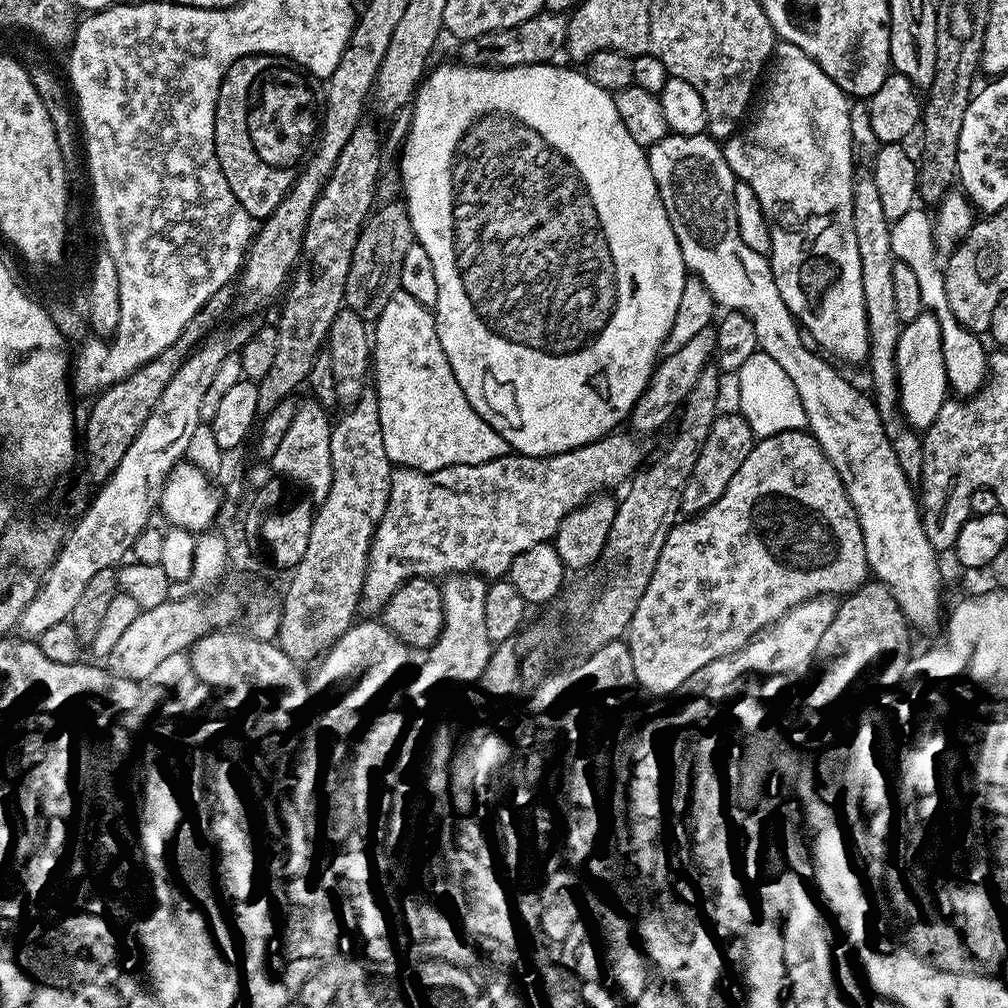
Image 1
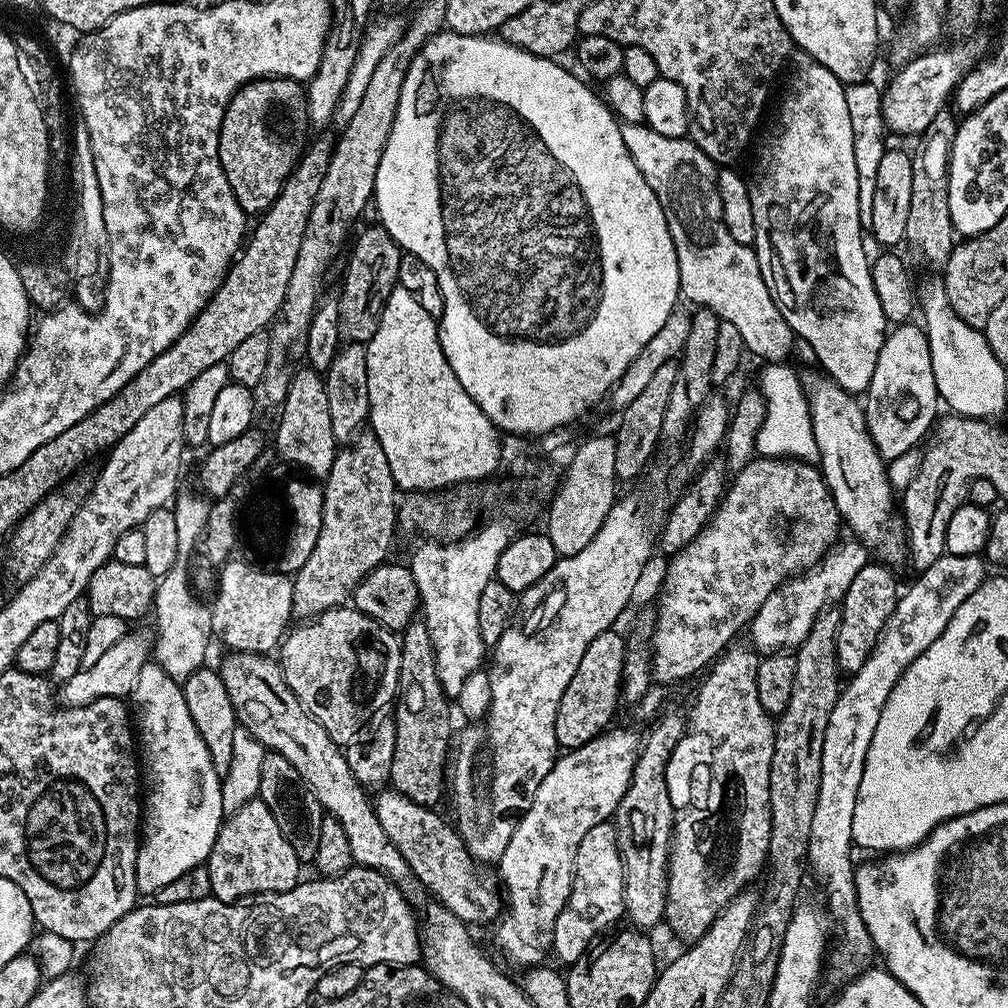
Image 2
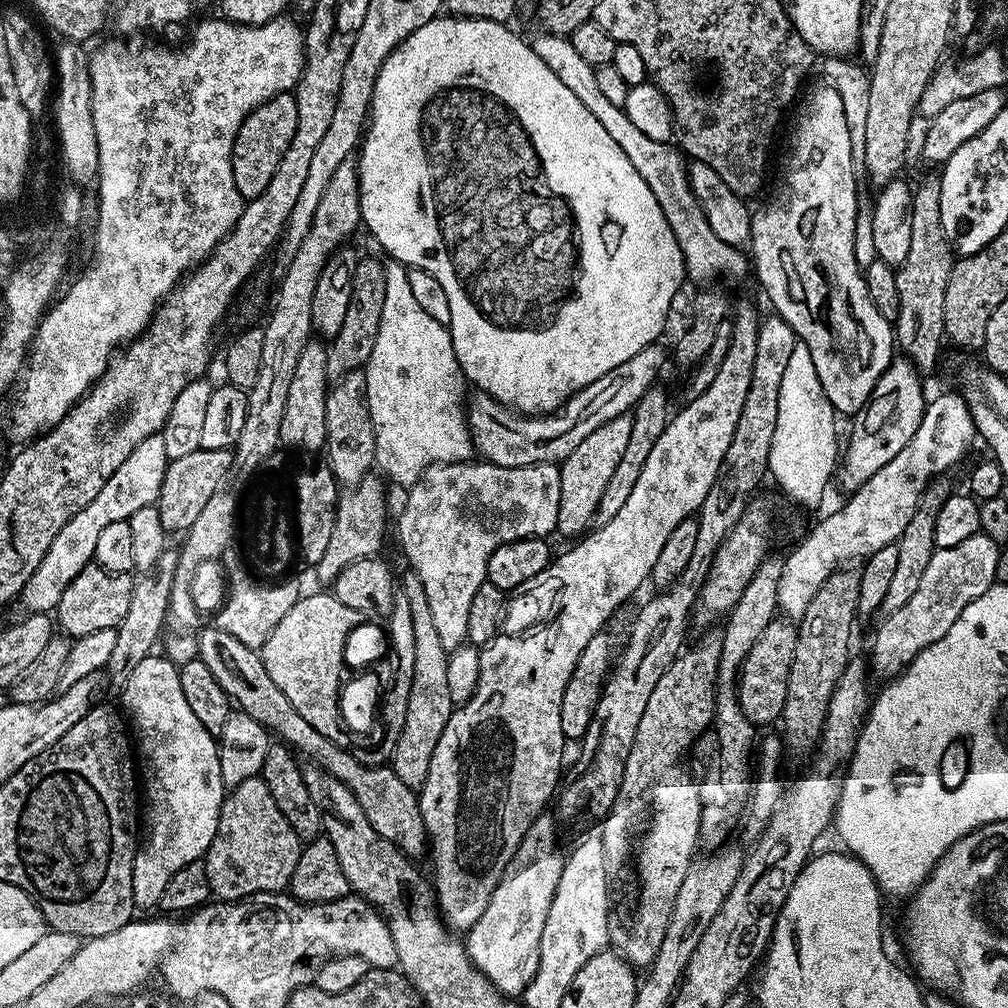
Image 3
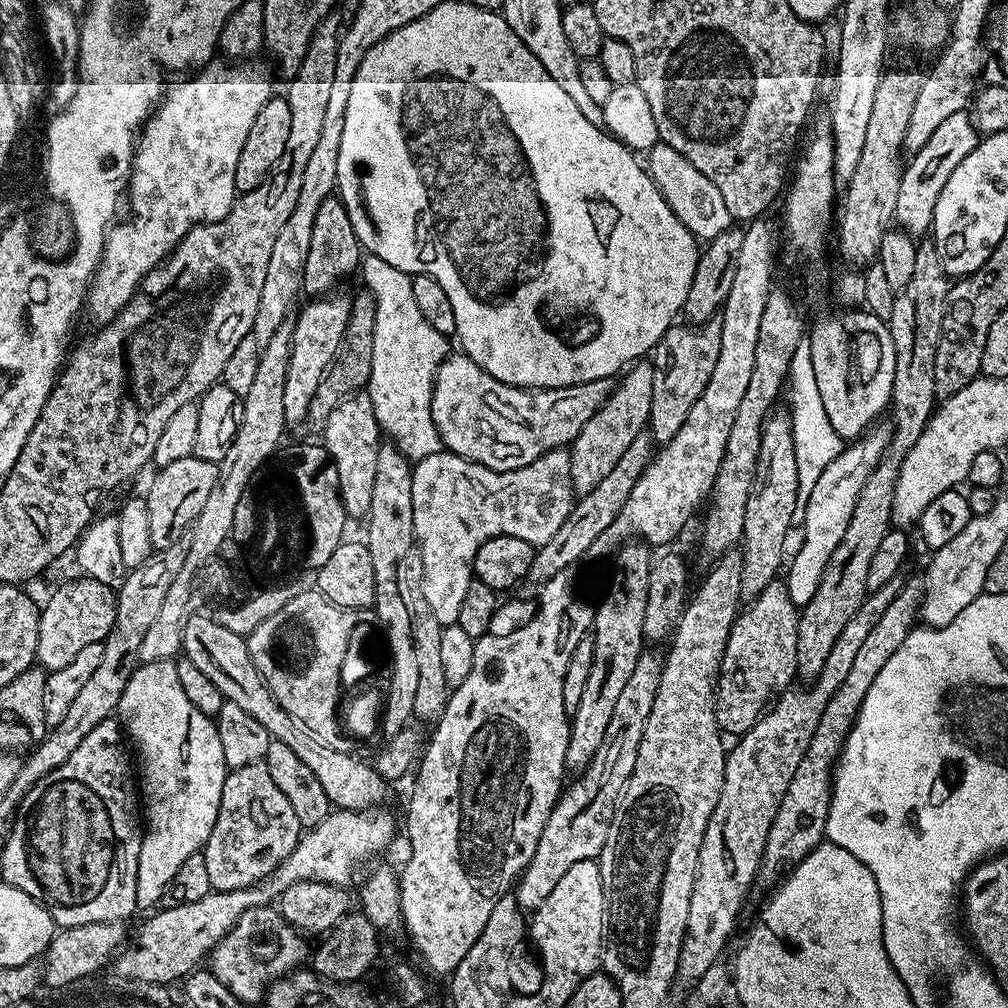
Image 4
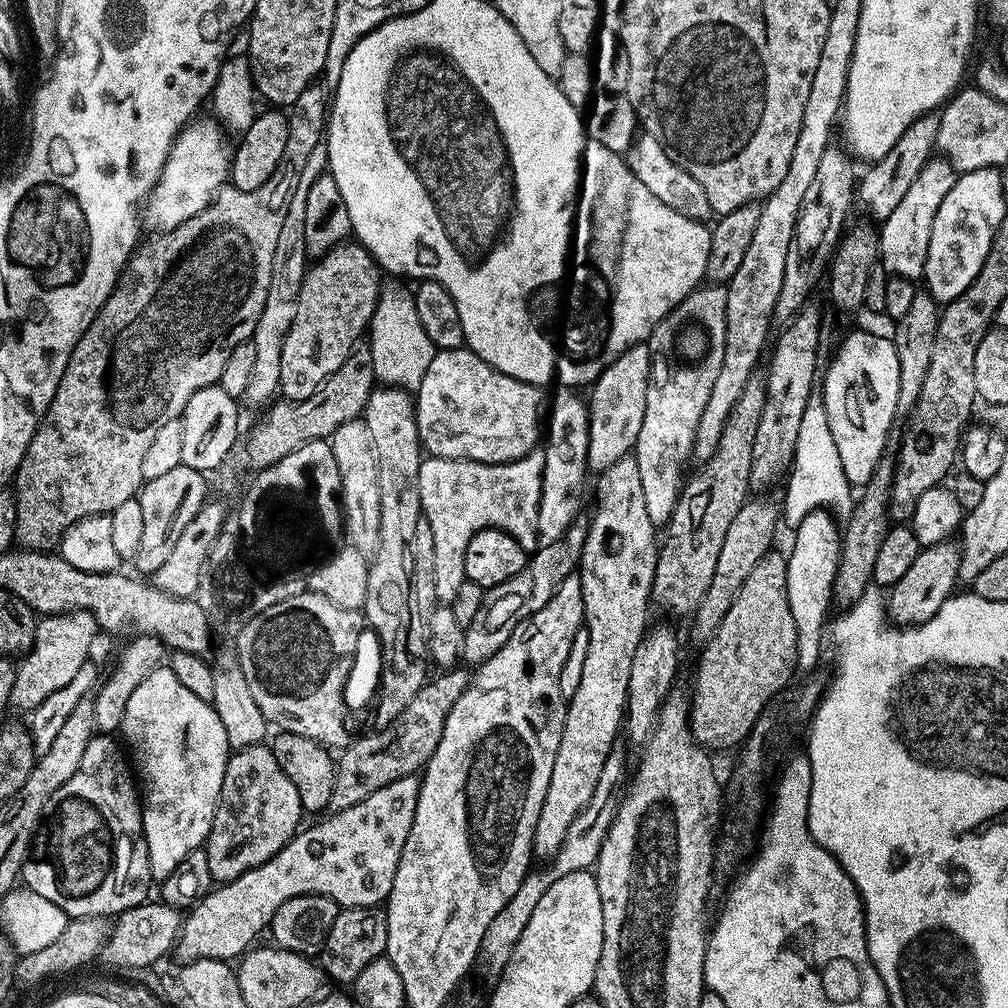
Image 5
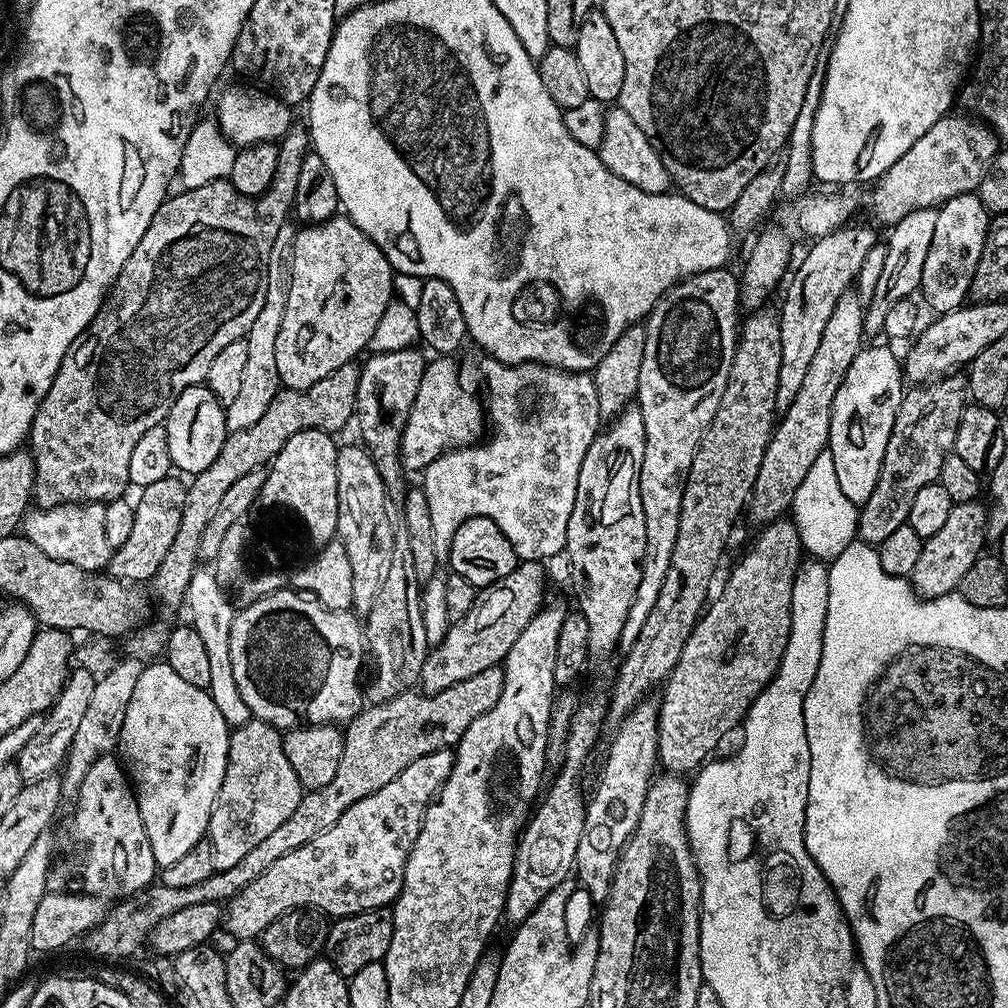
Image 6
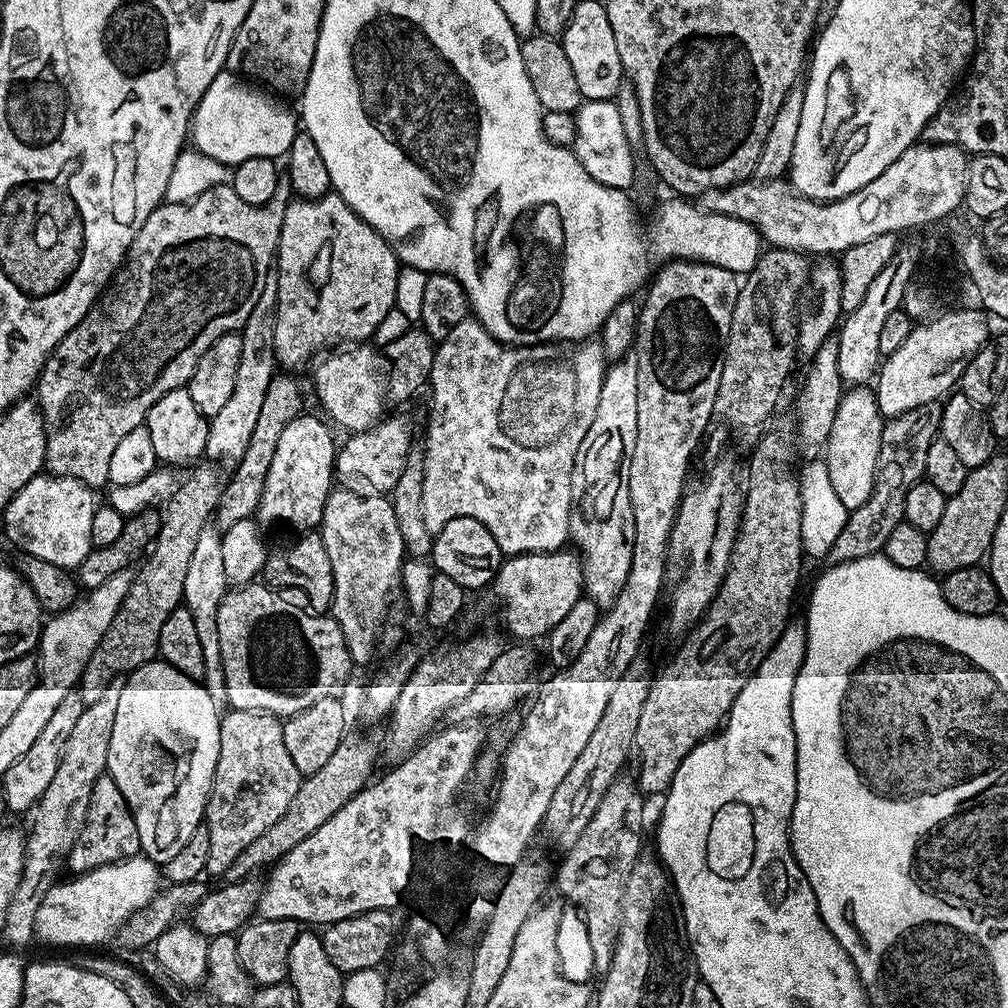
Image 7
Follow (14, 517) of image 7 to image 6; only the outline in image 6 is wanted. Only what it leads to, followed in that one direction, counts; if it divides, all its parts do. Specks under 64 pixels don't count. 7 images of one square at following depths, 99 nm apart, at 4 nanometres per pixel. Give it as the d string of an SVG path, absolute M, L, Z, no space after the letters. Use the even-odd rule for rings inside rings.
M100 502L59 504L53 508L29 511L24 517L22 535L34 542L43 553L62 562L73 563L86 571L107 569L114 551L110 542L106 542L106 510Z

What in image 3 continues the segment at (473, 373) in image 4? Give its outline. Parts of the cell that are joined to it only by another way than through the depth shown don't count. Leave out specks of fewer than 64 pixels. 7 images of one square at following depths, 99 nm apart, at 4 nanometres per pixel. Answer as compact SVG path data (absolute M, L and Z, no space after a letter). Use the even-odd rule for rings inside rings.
M659 343L647 344L634 358L626 358L622 366L614 366L608 374L592 382L590 386L583 387L576 391L570 399L560 408L552 413L525 414L512 411L502 403L498 403L492 396L484 393L477 393L476 397L471 397L466 415L468 426L472 434L473 447L485 461L496 464L500 468L524 468L527 465L536 464L560 464L565 458L574 452L575 447L592 434L603 422L608 422L612 418L631 413L636 404L657 383L656 375L664 368L664 352L660 349Z

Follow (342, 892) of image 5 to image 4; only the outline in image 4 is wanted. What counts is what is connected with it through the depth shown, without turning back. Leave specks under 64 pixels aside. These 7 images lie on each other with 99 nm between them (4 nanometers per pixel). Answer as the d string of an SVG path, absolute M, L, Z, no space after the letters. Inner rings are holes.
M329 811L327 818L318 827L307 829L301 835L295 850L260 883L251 884L242 890L211 892L198 902L186 902L186 906L153 911L149 915L153 916L141 926L136 936L137 948L125 947L115 957L114 971L126 978L172 986L175 980L183 981L197 971L203 965L200 964L203 960L205 963L216 943L234 927L242 914L246 914L246 910L263 904L271 905L290 885L299 880L351 885L356 867L367 856L376 856L386 851L388 843L396 836L396 820L384 811Z

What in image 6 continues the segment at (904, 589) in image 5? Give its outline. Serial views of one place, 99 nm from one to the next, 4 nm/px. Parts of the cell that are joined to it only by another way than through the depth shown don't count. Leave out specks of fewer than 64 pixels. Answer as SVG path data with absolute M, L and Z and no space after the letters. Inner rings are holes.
M979 499L965 504L953 504L950 518L933 536L925 539L922 554L914 566L910 583L916 595L925 600L933 600L957 591L966 575L966 570L974 566L974 562L985 551L986 533L988 530L988 509Z

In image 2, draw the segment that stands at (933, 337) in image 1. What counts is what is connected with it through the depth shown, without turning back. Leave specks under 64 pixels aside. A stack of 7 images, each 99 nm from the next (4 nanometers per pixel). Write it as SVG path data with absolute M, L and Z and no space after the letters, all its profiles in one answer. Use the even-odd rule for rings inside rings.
M919 323L901 324L885 335L862 403L870 438L886 462L917 447L921 443L919 440L933 431L938 420L936 404L939 405L941 399L940 392L934 390L932 344L926 342L926 334Z

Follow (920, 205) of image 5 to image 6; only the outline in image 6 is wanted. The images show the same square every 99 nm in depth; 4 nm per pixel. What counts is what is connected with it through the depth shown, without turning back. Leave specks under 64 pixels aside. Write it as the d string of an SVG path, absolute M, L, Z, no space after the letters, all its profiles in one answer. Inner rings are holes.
M919 208L906 214L896 224L891 225L889 232L892 233L886 237L888 246L886 266L882 266L878 287L874 289L874 298L870 298L870 302L864 309L865 333L883 333L884 319L886 314L890 314L890 309L898 302L909 299L919 289L922 268L925 265L926 254L929 253L930 242L933 241L934 226L937 225L937 221L937 209Z

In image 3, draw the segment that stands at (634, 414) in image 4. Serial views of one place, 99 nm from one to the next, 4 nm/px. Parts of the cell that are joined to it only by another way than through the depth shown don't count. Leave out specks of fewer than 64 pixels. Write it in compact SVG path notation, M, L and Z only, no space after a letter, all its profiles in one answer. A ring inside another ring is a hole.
M625 414L603 422L559 465L562 478L562 498L558 506L558 522L556 532L559 535L580 538L593 527L598 502L602 502L602 494L606 494L606 486L614 469L618 467L618 458L622 458L626 450L626 442L630 438L631 415Z

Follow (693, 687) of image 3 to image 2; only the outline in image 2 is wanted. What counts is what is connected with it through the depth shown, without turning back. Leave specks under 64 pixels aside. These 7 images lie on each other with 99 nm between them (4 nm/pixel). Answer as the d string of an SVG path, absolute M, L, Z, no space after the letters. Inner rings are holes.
M668 712L643 737L640 755L636 757L634 774L630 778L630 786L616 808L614 827L620 857L624 863L624 903L626 916L633 920L635 927L649 930L656 923L665 919L664 907L668 904L668 854L672 850L672 830L674 827L674 806L670 802L670 794L666 784L666 766L670 762L670 754L674 754L674 746L686 734L684 716L680 712Z

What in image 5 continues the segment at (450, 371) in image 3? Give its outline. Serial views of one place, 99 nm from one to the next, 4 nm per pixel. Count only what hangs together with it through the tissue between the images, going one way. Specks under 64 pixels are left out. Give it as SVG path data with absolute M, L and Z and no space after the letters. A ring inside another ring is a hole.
M400 282L394 283L398 284L385 283L381 287L372 315L370 347L374 358L374 374L381 385L416 390L438 349L430 342L430 334L422 330L422 322L418 322L413 289L403 288Z

